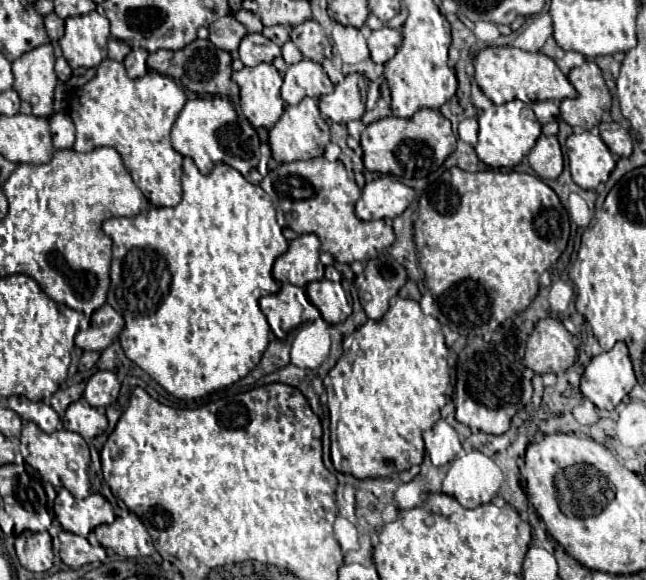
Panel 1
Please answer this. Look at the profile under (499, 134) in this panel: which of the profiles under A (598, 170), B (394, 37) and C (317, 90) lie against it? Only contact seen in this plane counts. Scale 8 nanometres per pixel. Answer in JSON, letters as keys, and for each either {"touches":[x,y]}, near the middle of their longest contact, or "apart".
{"A":"apart","B":"apart","C":"apart"}

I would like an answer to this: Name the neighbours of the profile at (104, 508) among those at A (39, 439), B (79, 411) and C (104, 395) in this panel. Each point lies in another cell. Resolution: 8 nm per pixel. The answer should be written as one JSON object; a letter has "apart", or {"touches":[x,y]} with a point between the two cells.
{"A":{"touches":[73,494]},"B":"apart","C":"apart"}

